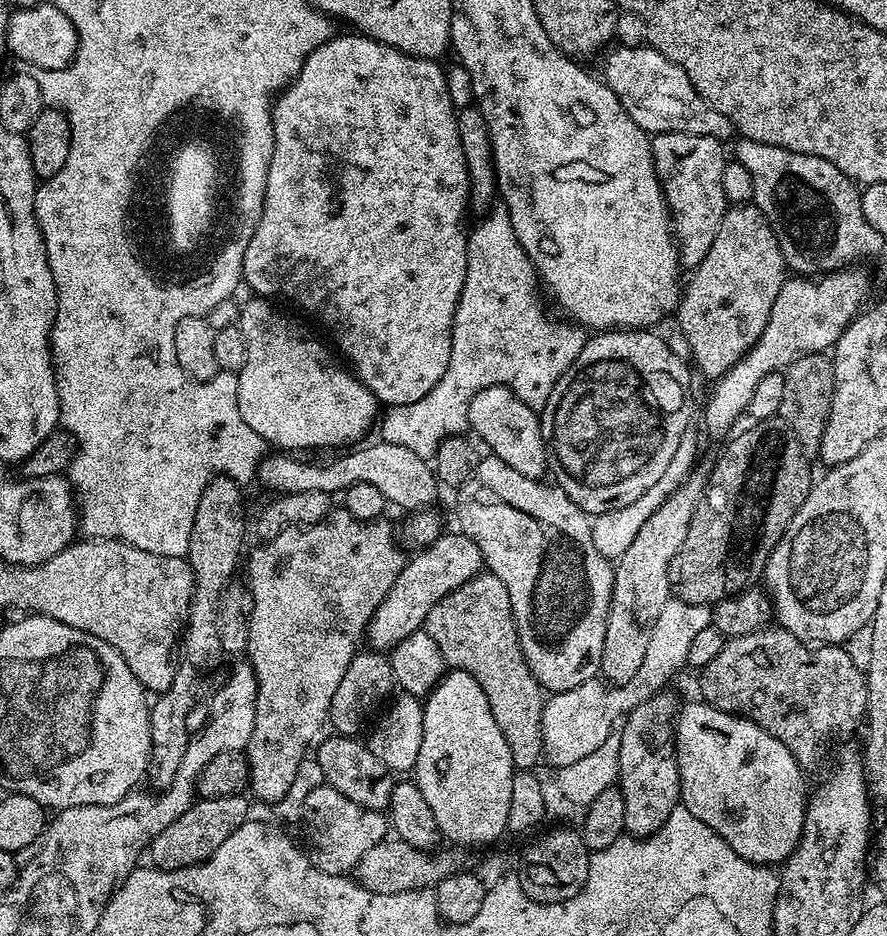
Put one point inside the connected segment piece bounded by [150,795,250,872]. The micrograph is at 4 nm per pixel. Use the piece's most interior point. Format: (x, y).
(190, 840)

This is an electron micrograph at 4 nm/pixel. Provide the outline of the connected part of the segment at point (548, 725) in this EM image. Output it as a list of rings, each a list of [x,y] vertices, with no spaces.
[[[670,598],[650,632],[649,645],[645,657],[634,678],[624,684],[608,685],[603,679],[593,678],[574,686],[574,690],[551,693],[545,699],[542,710],[542,742],[544,743],[543,759],[559,770],[570,766],[570,762],[579,762],[586,758],[617,731],[618,725],[633,708],[646,702],[647,698],[663,691],[670,678],[687,665],[691,640],[699,631],[711,627],[711,607],[705,604],[686,603]]]

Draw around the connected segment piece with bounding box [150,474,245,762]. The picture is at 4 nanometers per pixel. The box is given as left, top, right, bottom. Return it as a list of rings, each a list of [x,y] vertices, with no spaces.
[[[220,474],[209,482],[206,490],[202,490],[202,498],[198,498],[198,510],[194,514],[186,557],[188,565],[192,567],[194,590],[186,627],[182,632],[182,647],[178,652],[178,671],[174,674],[174,682],[155,697],[150,708],[152,760],[156,762],[178,762],[185,756],[190,735],[188,715],[196,704],[196,695],[204,684],[204,675],[222,659],[219,642],[221,600],[228,586],[233,583],[232,574],[236,570],[236,563],[239,560],[241,563],[245,551],[244,496],[240,492],[243,492],[241,485]]]

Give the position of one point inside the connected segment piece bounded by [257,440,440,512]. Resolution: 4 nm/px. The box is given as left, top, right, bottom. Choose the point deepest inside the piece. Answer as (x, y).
(406, 479)

